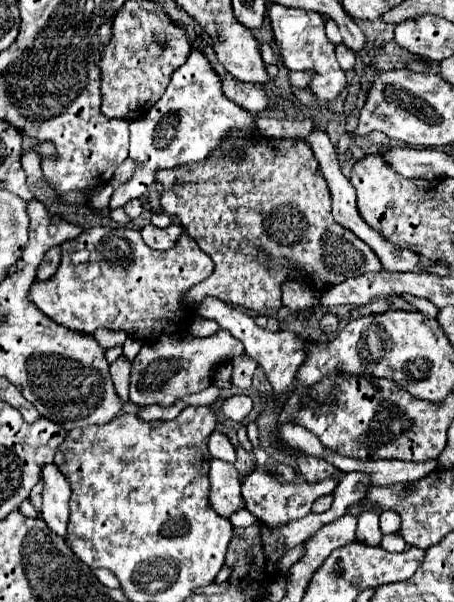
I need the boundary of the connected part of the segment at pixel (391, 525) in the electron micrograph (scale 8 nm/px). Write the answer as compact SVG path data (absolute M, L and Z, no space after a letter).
M392 510L383 511L380 514L379 525L384 535L396 533L400 529L401 518L397 513Z

